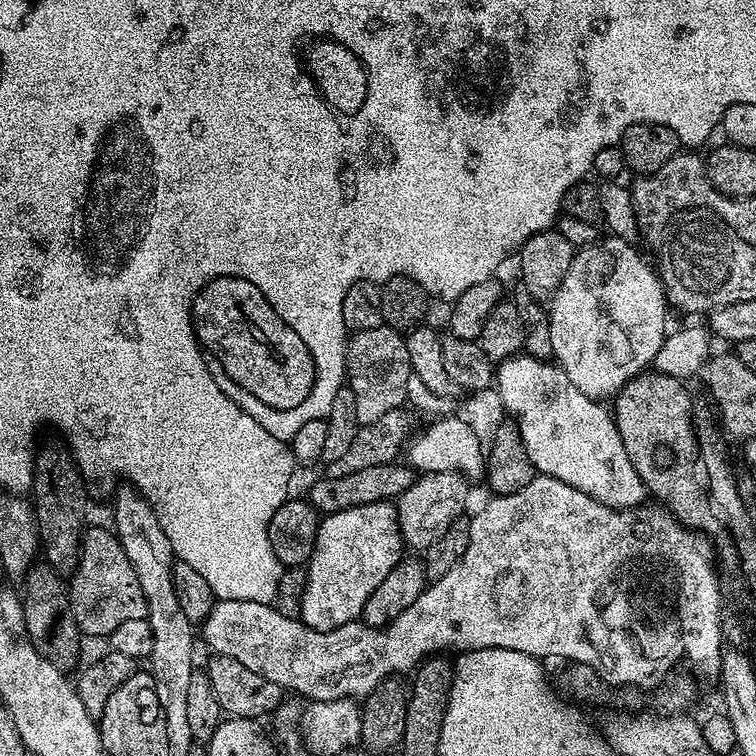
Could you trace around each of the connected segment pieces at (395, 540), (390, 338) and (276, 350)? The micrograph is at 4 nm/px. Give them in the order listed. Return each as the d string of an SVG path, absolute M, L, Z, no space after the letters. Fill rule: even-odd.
M383 500L327 513L320 521L312 557L306 565L306 594L302 594L299 619L319 632L359 621L364 615L366 598L382 586L382 578L394 570L405 552L395 503Z
M385 323L379 324L374 330L351 333L346 384L354 390L361 426L378 422L378 418L390 414L390 410L401 407L407 401L406 384L411 375L410 354L406 354L406 339L401 333Z
M237 276L212 280L194 298L192 329L201 349L208 356L216 356L226 374L238 386L250 390L258 402L278 410L290 410L290 406L306 402L306 394L310 394L317 376L316 362L306 350L306 342L278 318L274 306L266 302L254 282Z

